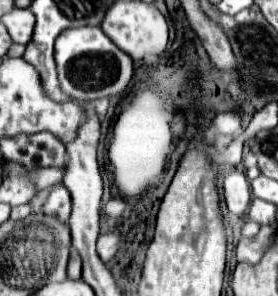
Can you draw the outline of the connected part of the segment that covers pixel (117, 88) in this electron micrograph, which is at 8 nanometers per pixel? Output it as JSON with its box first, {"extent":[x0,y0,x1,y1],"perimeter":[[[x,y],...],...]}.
{"extent":[54,26,134,102],"perimeter":[[[80,26],[62,32],[56,40],[54,60],[62,92],[66,92],[76,102],[90,102],[124,92],[134,72],[132,58],[114,46],[100,26]]]}

